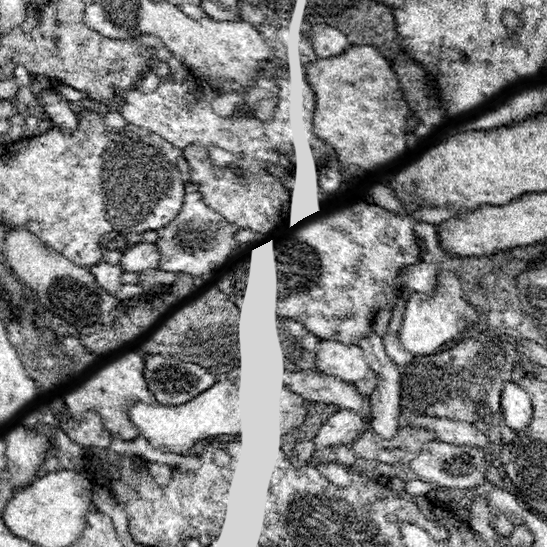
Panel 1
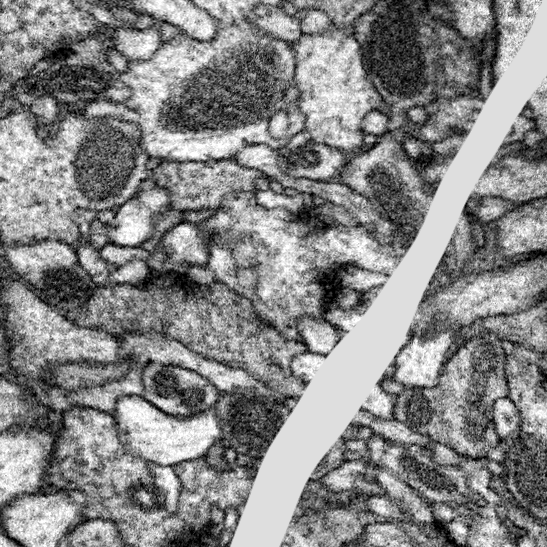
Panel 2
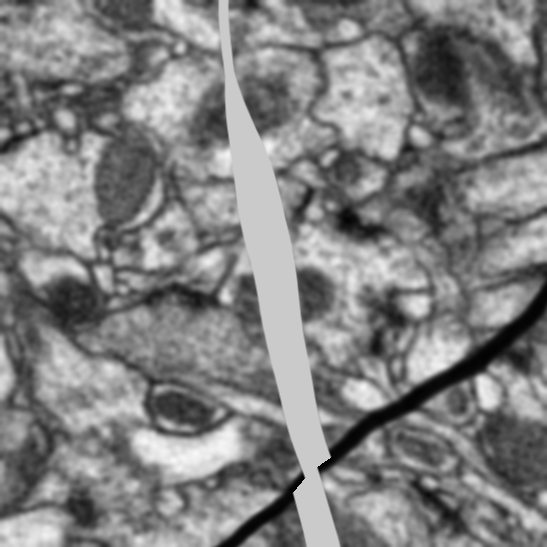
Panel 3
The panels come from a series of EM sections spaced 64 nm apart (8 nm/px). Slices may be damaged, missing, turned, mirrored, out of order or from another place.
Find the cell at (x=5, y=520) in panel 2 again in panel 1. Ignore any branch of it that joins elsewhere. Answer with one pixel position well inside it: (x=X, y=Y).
(x=55, y=514)

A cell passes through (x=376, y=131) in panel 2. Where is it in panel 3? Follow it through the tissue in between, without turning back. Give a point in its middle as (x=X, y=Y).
(x=420, y=138)

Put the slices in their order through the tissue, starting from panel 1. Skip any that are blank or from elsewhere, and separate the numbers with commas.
1, 3, 2

